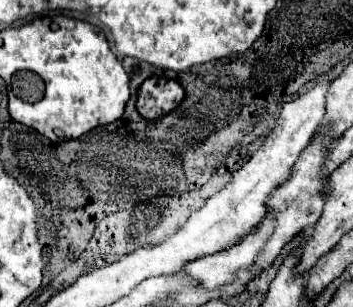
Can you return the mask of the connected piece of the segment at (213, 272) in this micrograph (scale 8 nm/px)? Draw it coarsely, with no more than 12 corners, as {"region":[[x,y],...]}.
{"region":[[265,217],[233,249],[189,261],[183,271],[205,289],[235,279],[267,241]]}

